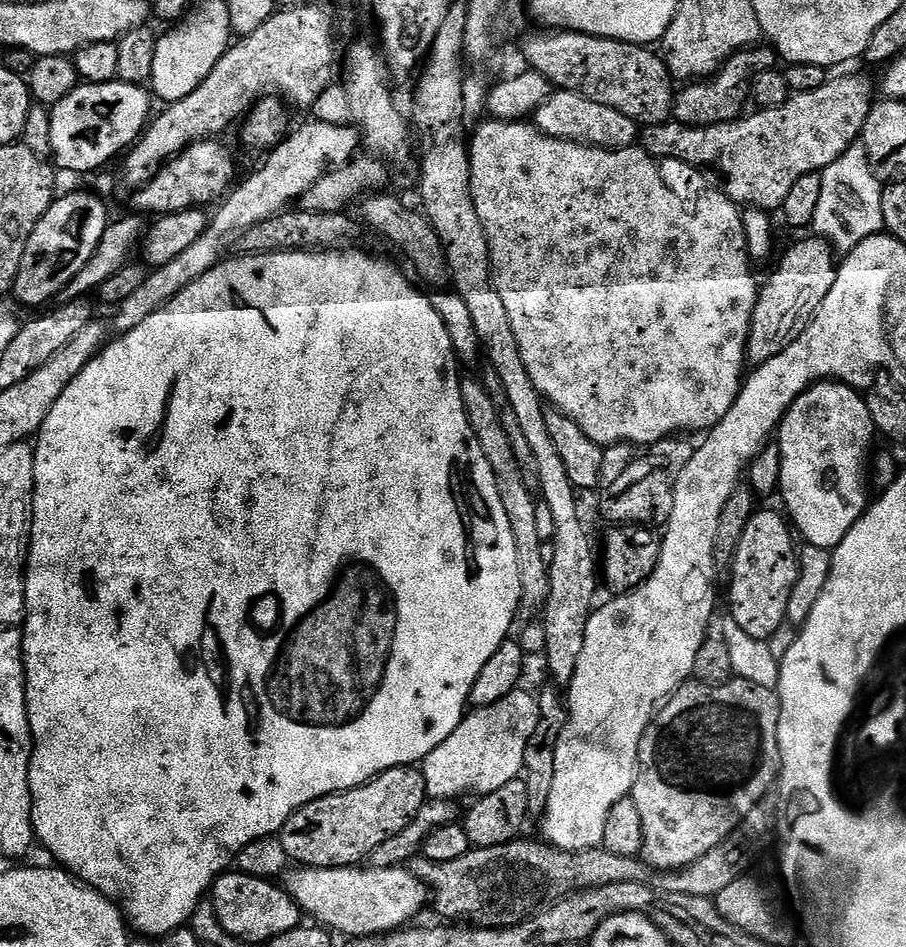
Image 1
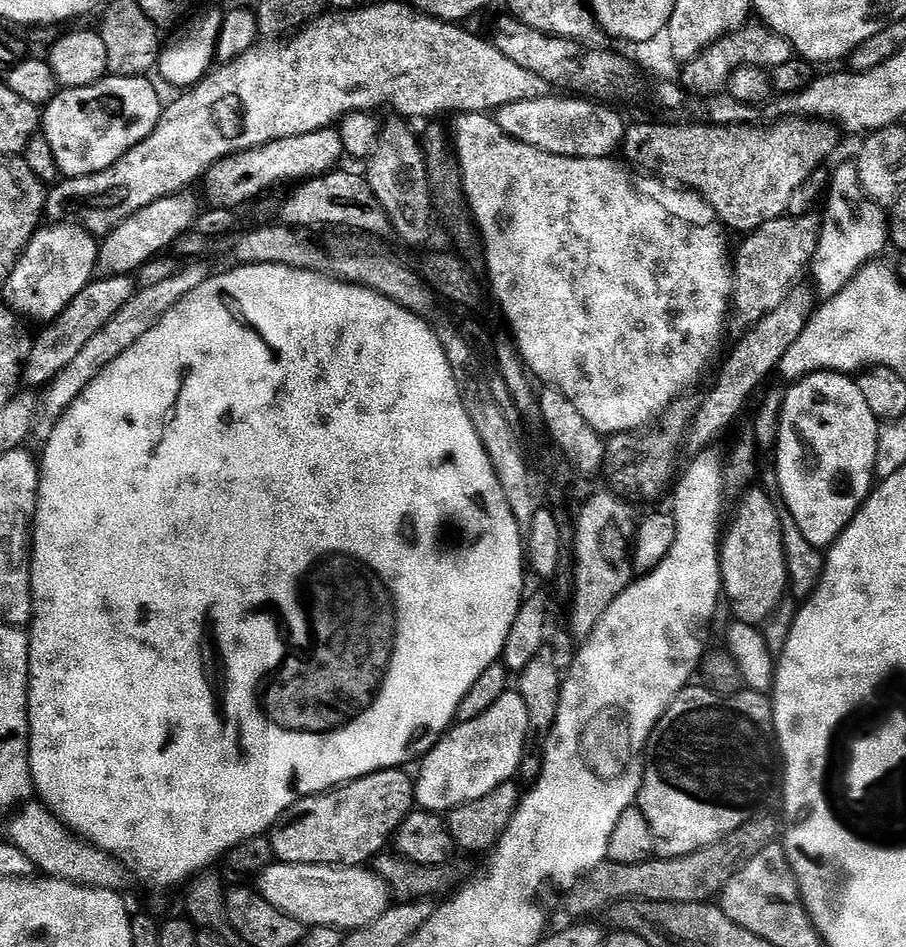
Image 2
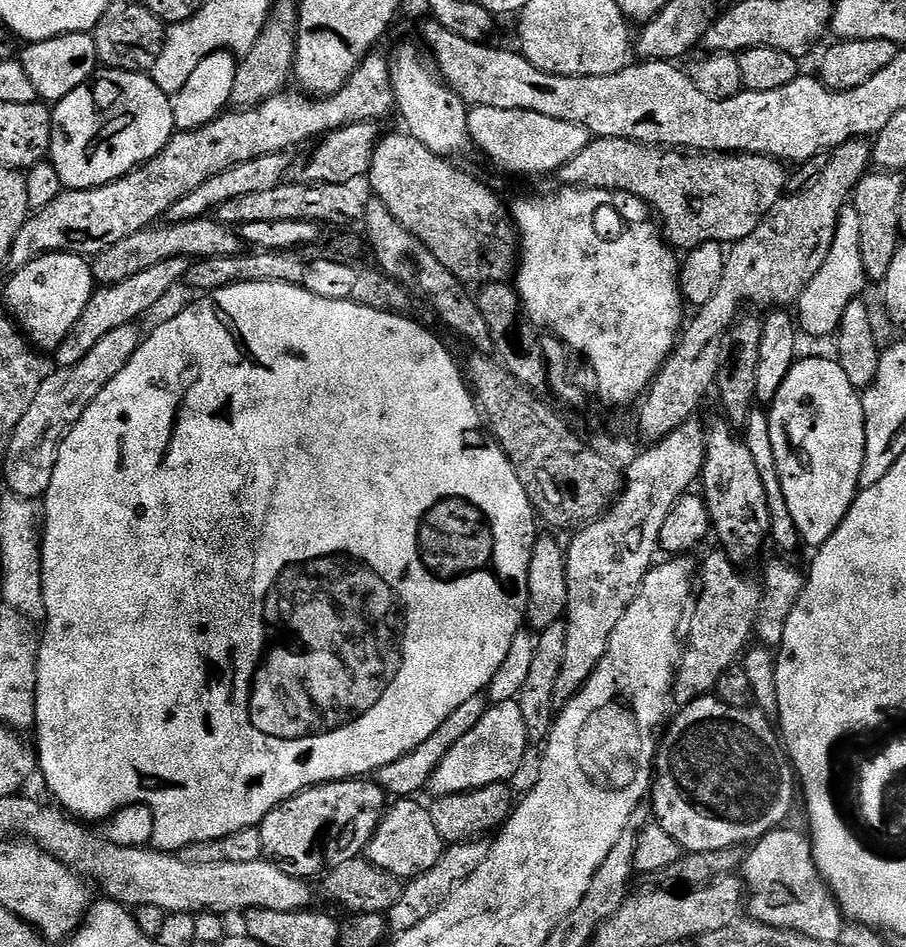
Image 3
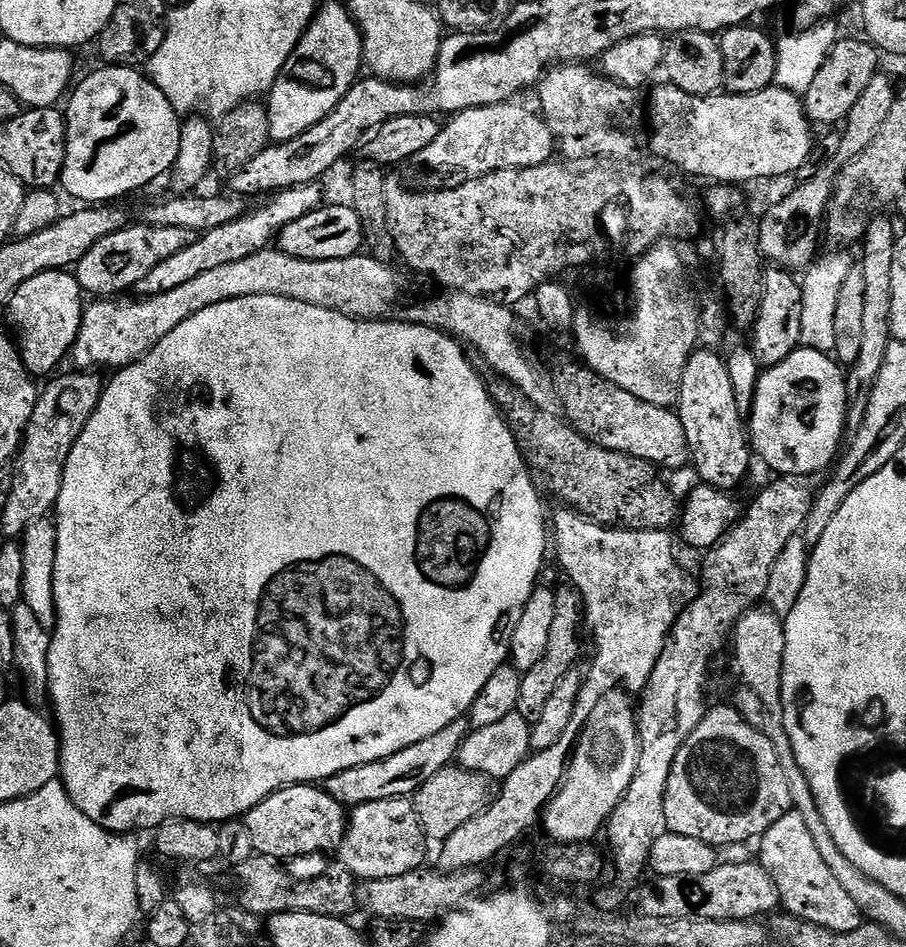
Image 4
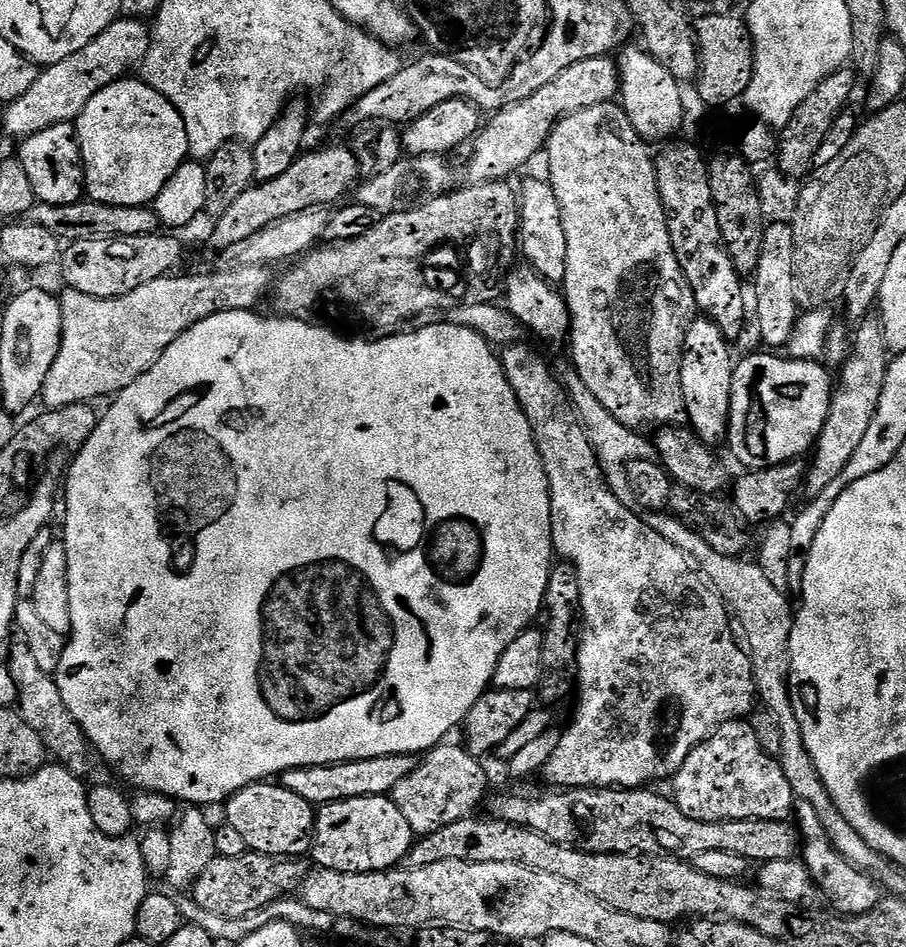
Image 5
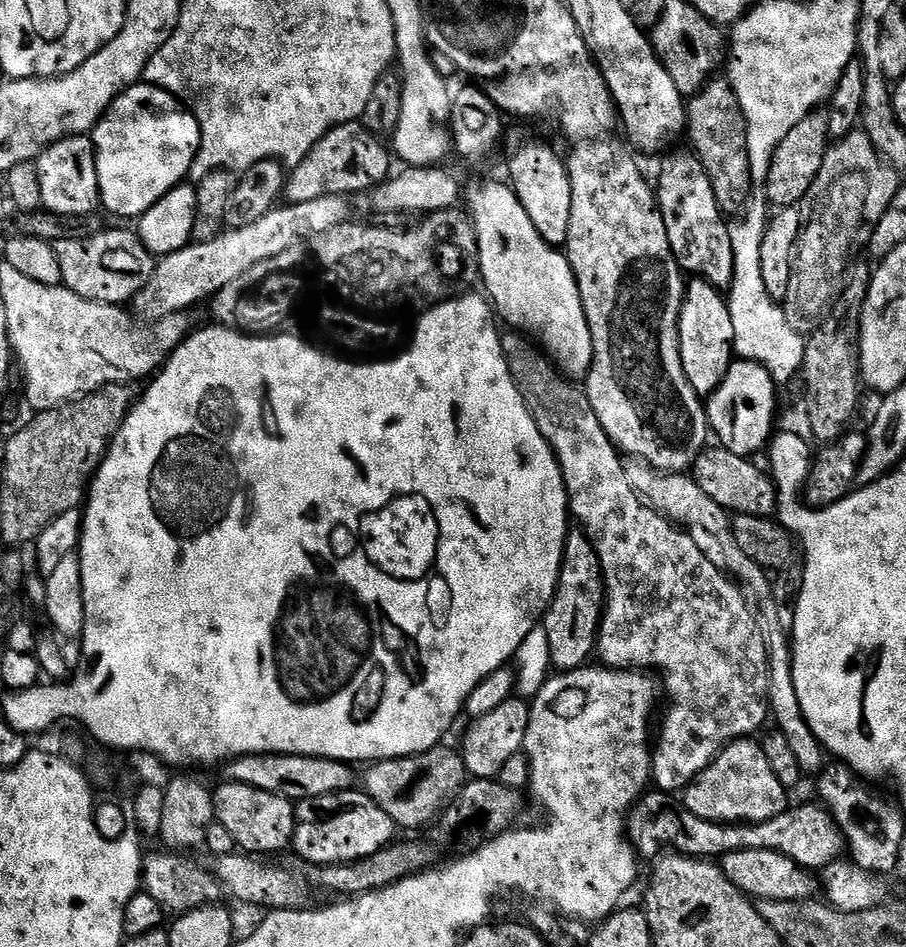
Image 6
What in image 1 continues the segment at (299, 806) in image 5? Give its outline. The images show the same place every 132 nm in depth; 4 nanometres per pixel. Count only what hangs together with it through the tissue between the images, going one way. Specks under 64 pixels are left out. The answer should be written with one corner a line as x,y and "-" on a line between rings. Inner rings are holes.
419,767
391,768
348,792
335,792
302,806
278,833
282,850
293,865
305,868
360,866
386,838
394,838
422,810
428,791

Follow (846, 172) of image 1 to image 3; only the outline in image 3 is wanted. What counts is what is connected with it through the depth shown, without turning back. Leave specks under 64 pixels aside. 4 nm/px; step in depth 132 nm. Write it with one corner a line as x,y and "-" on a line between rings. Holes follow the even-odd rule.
845,206
838,218
838,230
834,230
834,246
830,246
830,254
826,254
826,262
822,262
822,270
810,278
806,290
802,290
798,301
798,328
804,336
835,337
840,331
842,314
846,314
846,306
861,295
864,284
869,283
868,275
862,266
862,221
858,218
858,210

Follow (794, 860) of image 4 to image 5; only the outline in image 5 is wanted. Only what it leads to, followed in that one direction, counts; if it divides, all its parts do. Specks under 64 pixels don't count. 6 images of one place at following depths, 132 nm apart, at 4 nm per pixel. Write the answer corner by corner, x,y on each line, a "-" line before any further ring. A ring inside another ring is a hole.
796,800
794,820
798,825
799,839
802,841
804,864
815,878
817,889
823,895
825,892
832,899
831,907
842,916
857,916
874,910
874,906
878,906
882,899
879,880
875,875
869,874
865,869
857,868
855,864
851,864
846,859
844,853
830,838
830,834
826,834
826,826
822,826
822,818
818,818
818,810
814,810
814,806
810,806
810,802

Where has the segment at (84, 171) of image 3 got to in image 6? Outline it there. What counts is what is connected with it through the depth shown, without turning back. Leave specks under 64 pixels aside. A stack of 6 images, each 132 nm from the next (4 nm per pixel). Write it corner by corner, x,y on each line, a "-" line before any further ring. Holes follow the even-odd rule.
141,82
119,96
108,107
105,114
91,133
92,144
96,147
98,186
103,211
112,216
133,216
139,218
156,205
170,190
189,179
192,163
200,149
200,127
193,112
188,111
176,97
166,90

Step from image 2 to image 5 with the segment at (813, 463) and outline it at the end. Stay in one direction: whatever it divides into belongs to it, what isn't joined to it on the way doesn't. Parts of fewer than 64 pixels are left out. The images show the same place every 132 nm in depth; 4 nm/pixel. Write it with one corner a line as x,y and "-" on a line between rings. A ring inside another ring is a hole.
761,350
757,356
748,356
732,369
732,389
730,390
730,418
726,445
732,456
748,470
769,468
800,460
803,452
811,453
822,434
822,426
828,421
828,411
832,405
834,380
828,377
829,369
815,360
793,360
780,354
770,354

